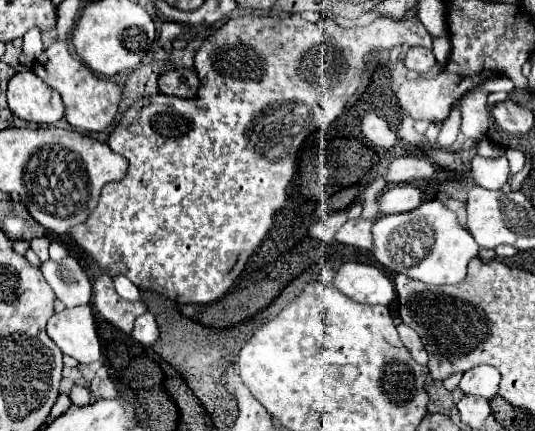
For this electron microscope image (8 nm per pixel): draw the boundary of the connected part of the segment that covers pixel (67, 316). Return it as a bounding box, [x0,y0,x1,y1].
[46,305,102,363]

